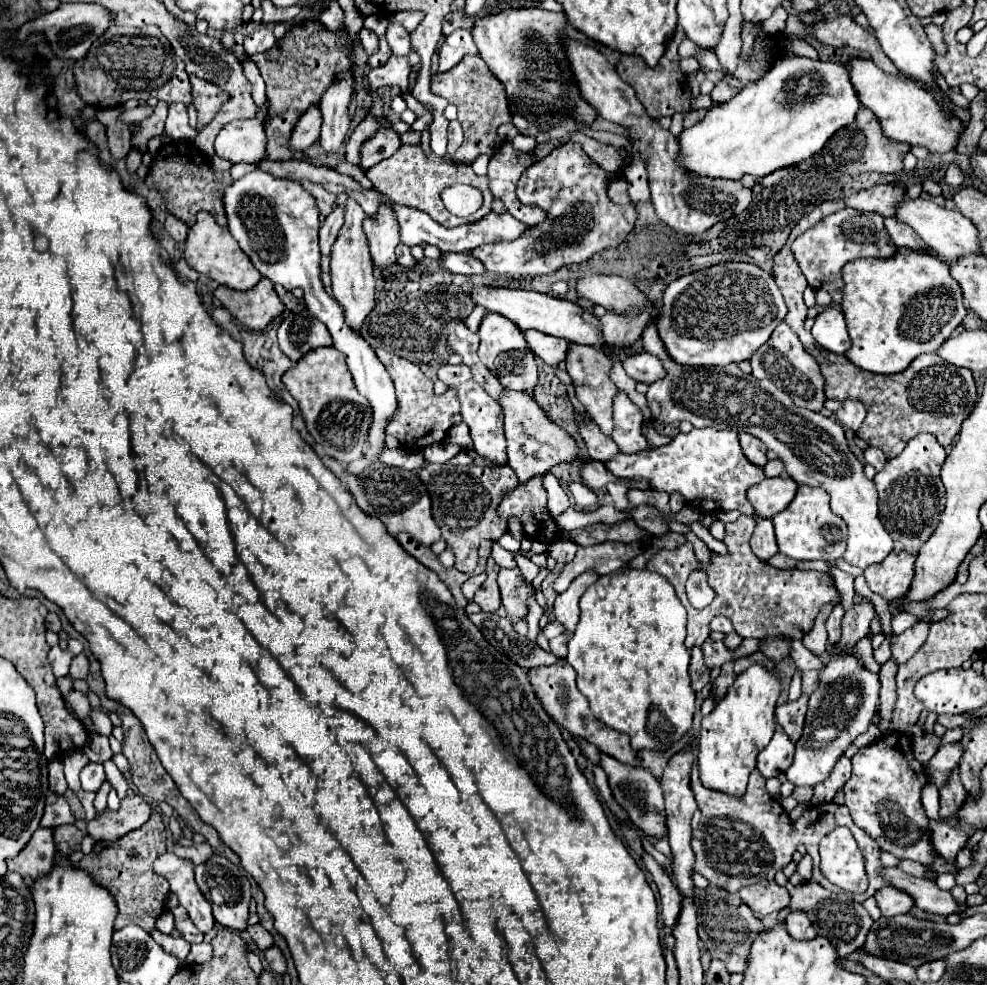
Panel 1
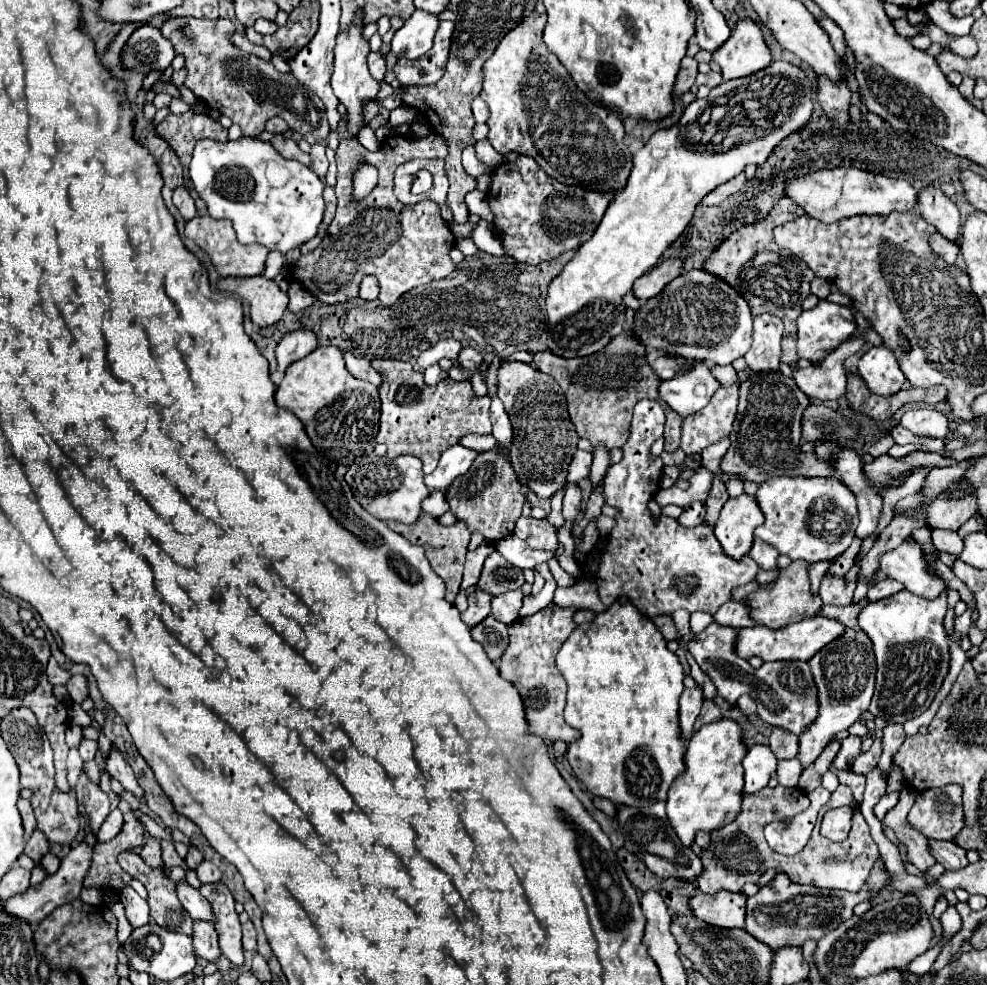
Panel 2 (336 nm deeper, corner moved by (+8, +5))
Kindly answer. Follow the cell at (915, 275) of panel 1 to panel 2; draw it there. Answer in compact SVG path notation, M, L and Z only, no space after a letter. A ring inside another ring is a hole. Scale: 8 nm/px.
M887 345L871 347L859 359L859 375L865 379L871 393L895 395L907 385L907 377L899 367L899 357Z

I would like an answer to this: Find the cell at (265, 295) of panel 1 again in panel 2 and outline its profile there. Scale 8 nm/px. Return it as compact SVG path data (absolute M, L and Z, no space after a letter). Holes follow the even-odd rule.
M229 277L219 279L217 289L221 293L245 299L251 309L251 321L259 327L277 323L287 307L287 295L277 287L275 281L259 277Z

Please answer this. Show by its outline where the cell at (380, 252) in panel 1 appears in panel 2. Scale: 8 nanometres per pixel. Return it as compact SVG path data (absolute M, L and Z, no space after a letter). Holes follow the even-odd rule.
M365 275L361 281L361 289L359 289L359 297L373 301L379 295L379 281L375 275Z

